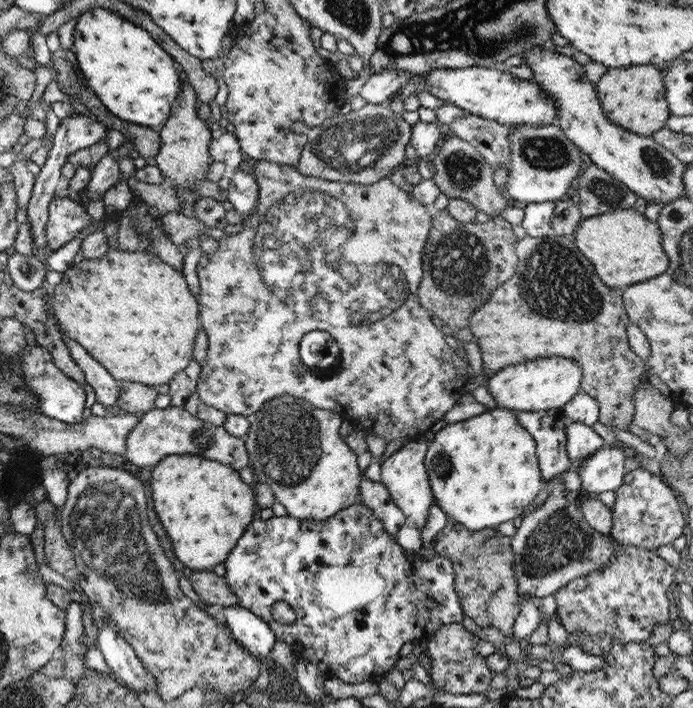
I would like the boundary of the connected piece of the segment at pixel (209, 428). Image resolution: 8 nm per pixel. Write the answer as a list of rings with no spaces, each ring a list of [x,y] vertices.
[[[181,407],[152,408],[142,413],[139,421],[125,435],[123,457],[135,466],[153,466],[164,456],[185,454],[199,455],[229,465],[233,470],[240,470],[249,462],[243,439],[227,434],[222,426],[213,426]]]

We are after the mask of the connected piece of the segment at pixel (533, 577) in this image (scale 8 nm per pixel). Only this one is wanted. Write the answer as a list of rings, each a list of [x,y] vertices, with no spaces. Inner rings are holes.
[[[557,481],[545,502],[522,516],[515,534],[510,538],[516,590],[523,598],[531,596],[535,600],[553,594],[575,578],[588,576],[594,570],[604,568],[607,561],[615,559],[614,550],[618,546],[615,540],[591,529],[575,506],[563,504],[563,490],[563,481]]]

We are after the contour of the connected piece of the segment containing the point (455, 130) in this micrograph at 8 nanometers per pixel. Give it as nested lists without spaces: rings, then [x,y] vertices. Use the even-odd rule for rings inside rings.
[[[465,111],[465,114],[459,118],[456,118],[451,124],[449,124],[449,136],[460,138],[461,140],[467,141],[483,158],[483,161],[489,165],[493,170],[494,167],[499,163],[503,165],[505,169],[510,168],[509,161],[509,133],[513,127],[519,127],[519,125],[503,125],[499,122],[495,122],[491,119],[481,118]]]

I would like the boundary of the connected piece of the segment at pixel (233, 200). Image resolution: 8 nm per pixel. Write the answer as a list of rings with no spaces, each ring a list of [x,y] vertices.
[[[233,170],[227,186],[227,202],[242,218],[251,213],[257,203],[257,183],[255,179],[241,170]]]

